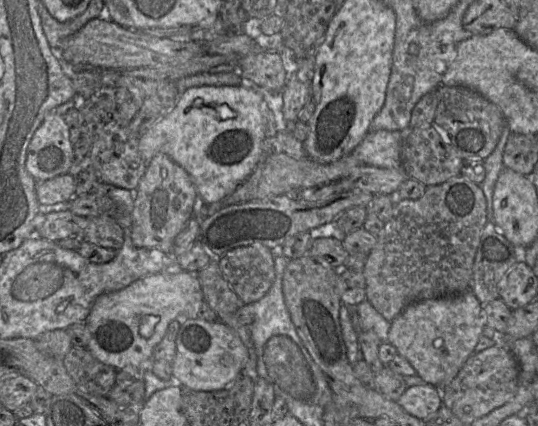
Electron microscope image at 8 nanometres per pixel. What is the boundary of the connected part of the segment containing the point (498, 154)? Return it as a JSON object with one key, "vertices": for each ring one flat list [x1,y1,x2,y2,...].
{"vertices":[[506,127,503,129,503,132,500,136,500,139,493,150,493,152,484,159,485,166,485,178,480,187,483,190,483,193,486,197,487,208,486,216,487,222,494,222,493,218,493,192,496,180,502,170,503,166,503,153,505,145,507,143,508,137,511,134,510,129]]}

